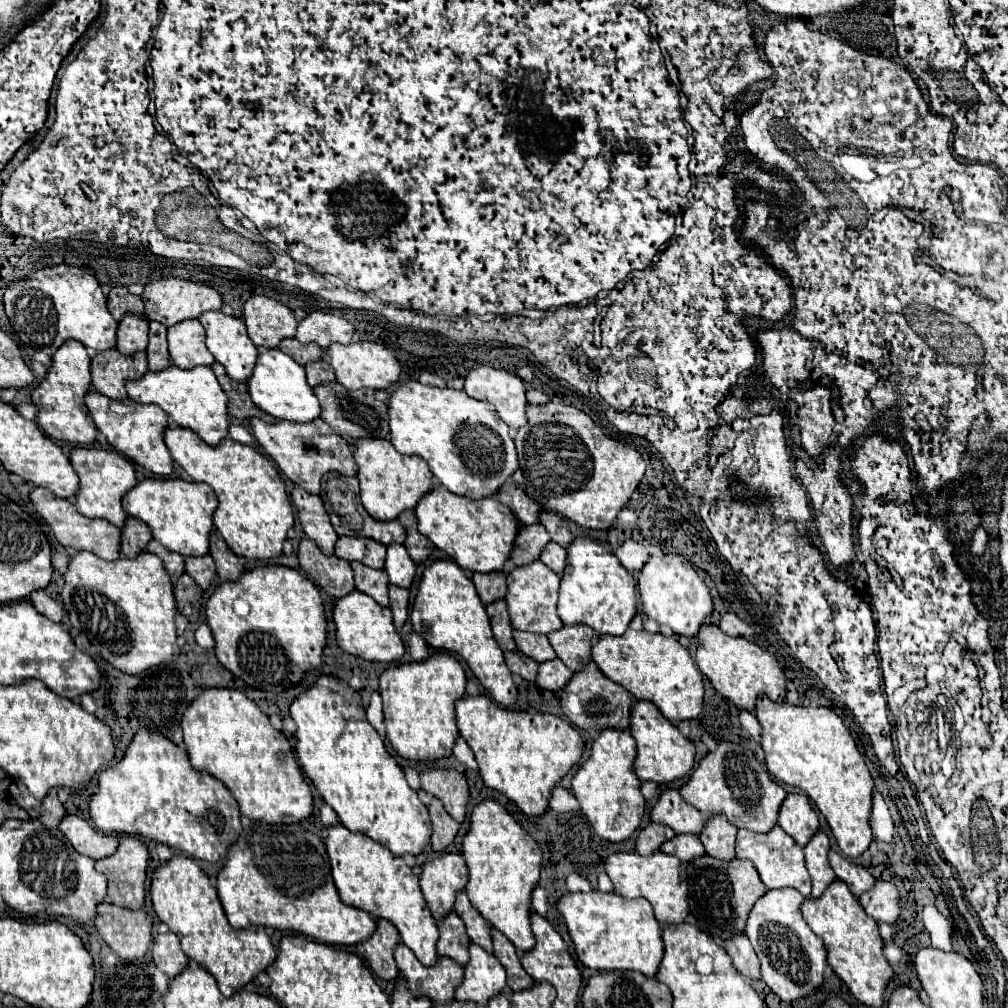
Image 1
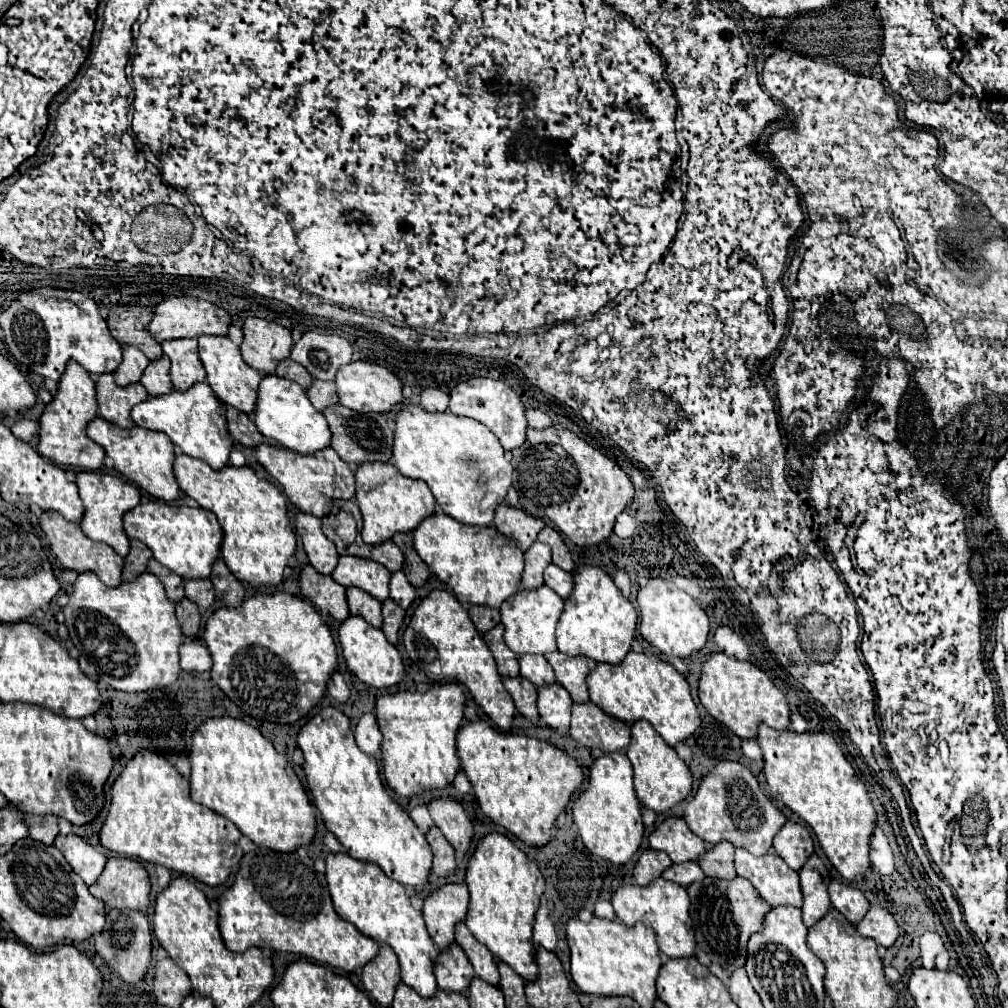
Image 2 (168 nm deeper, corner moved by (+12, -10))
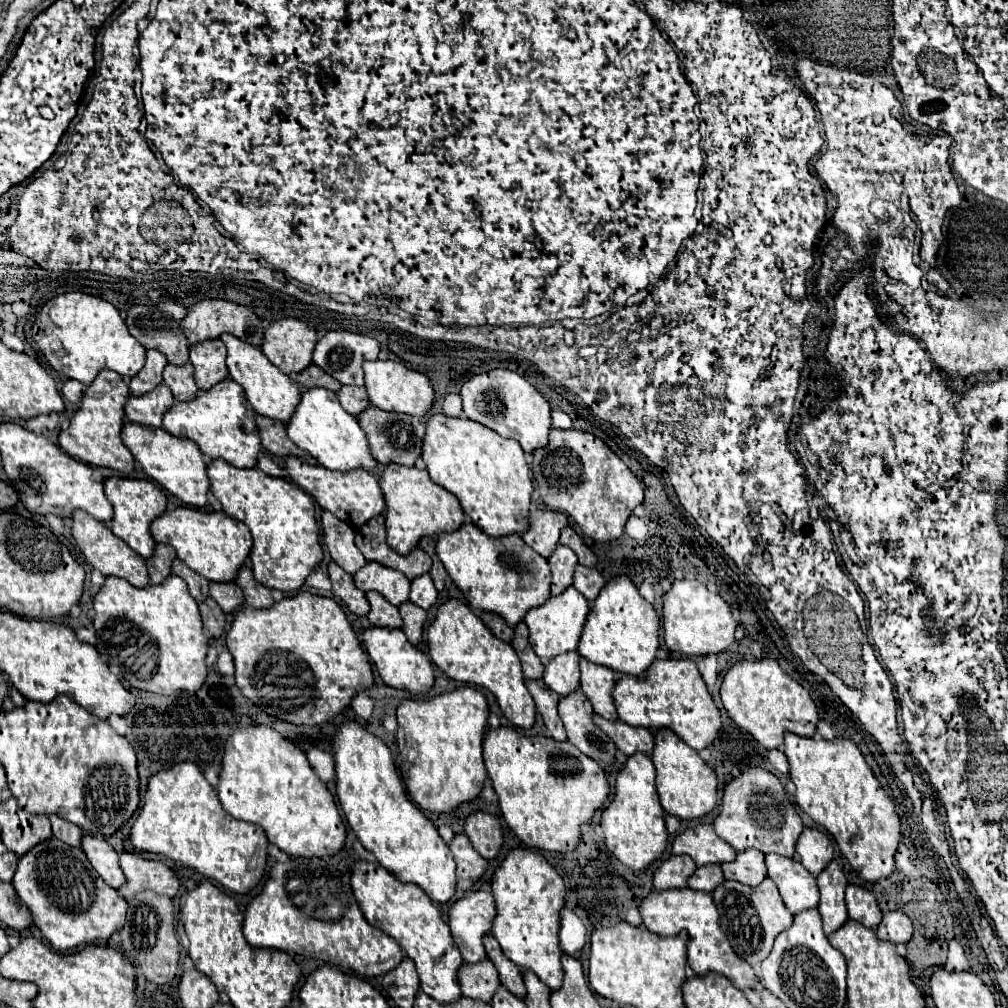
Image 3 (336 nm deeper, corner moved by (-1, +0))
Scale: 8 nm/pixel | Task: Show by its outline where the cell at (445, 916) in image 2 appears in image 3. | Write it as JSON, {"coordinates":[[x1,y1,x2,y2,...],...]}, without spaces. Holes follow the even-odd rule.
{"coordinates":[[470,891,450,903,448,925,464,961,482,961,486,957,482,937,490,933,496,915,490,891]]}

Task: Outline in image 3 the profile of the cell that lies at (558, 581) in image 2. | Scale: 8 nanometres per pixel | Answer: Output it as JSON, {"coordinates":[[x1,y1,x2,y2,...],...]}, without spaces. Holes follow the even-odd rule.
{"coordinates":[[578,565,576,567,576,577,574,577,574,583,572,583,586,599,594,601,596,595,600,593,602,585,604,585,604,577,592,569,592,567,584,567,584,565]]}

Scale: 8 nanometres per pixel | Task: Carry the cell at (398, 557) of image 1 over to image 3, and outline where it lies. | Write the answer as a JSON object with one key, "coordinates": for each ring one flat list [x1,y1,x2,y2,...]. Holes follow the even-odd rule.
{"coordinates":[[428,573,414,577,410,581,410,601,416,603,418,607,430,609,436,603,436,597,438,597,438,591,436,591]]}

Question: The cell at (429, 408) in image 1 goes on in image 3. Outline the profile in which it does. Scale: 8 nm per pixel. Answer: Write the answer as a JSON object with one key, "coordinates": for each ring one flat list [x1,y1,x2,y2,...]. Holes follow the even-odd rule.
{"coordinates":[[432,413,426,421,422,459,430,479,454,493,466,513,492,537,522,533,528,527,532,479,518,441,500,437,492,429,466,417]]}

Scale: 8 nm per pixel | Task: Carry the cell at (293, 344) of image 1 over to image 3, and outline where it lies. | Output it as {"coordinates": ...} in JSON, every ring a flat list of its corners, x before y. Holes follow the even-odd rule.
{"coordinates":[[308,365,308,369,300,371,298,377,296,377,296,383,300,387,326,387,330,391,338,391,340,389,340,383,330,377,328,373,324,373,322,369,318,369,318,365]]}

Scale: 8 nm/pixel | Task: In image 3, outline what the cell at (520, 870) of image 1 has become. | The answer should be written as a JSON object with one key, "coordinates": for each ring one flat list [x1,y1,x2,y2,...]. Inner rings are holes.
{"coordinates":[[510,849,502,863,492,875,492,895,496,901,496,917,492,925,492,935,500,943,502,951,520,969,530,969,538,975,542,983,550,989,560,989,562,985,562,965,560,965,560,945,558,911,564,907,566,887,558,871,536,851,530,849]]}

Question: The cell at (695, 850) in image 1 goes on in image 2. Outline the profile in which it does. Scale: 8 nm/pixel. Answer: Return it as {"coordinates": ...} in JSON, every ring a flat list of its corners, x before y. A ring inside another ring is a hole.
{"coordinates":[[677,863,671,867,671,871,663,873,663,879,669,879,681,887,687,887,695,881,701,881,705,877,705,873,701,871,701,867,697,863]]}

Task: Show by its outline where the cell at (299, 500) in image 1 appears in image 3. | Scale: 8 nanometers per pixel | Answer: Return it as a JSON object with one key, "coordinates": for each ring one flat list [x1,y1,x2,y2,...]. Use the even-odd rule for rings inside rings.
{"coordinates":[[330,511,322,513,320,523,324,533,324,545,328,547,332,561,340,565,346,573,356,573,366,563,366,559,354,545,354,529]]}

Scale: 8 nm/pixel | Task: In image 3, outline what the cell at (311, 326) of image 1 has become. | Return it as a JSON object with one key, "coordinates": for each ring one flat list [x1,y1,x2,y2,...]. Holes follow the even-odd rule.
{"coordinates":[[328,331,318,339,312,361,344,385,364,385,362,363,376,359,378,353,380,345,372,337,350,331]]}

